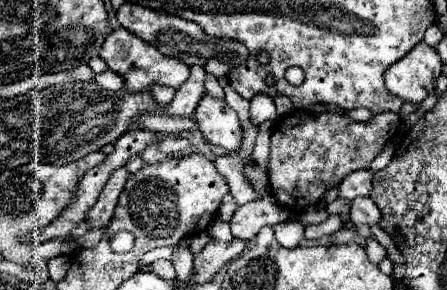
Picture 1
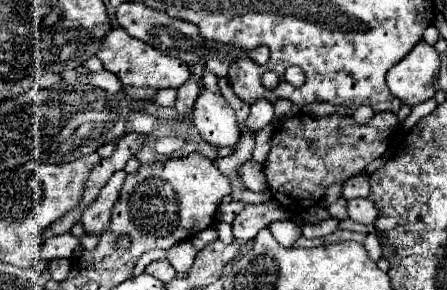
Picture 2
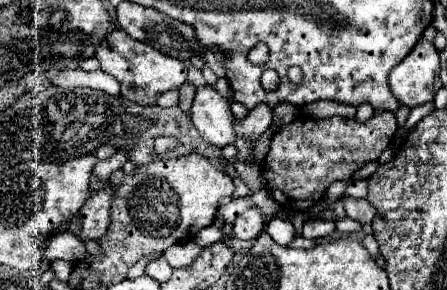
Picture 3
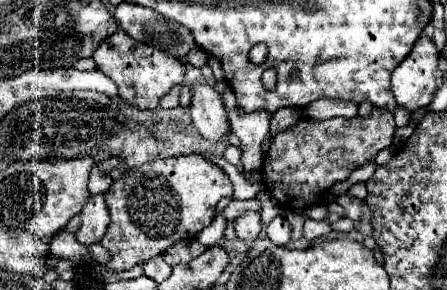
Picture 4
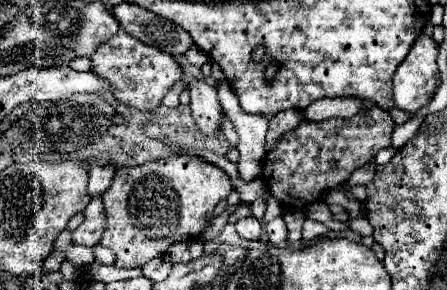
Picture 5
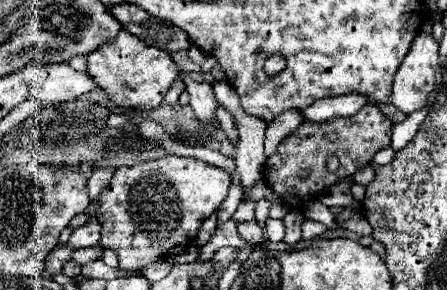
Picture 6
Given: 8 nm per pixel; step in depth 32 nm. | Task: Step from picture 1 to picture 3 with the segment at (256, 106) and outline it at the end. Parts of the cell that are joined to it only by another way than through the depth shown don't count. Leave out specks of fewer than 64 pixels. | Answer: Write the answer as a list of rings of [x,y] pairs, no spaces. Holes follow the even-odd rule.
[[[260,104],[252,108],[242,122],[234,119],[234,130],[238,136],[254,142],[270,124],[272,124],[272,108],[268,108],[268,104]]]

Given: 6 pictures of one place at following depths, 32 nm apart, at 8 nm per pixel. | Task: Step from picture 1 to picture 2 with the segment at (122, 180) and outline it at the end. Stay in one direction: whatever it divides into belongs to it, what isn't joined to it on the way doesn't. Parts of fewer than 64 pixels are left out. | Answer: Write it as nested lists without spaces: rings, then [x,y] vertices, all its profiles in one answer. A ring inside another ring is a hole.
[[[116,170],[112,174],[112,178],[108,180],[108,184],[100,190],[98,198],[88,206],[88,210],[84,210],[82,224],[88,234],[102,234],[108,228],[112,208],[118,200],[118,194],[120,194],[124,180],[126,180],[126,170]]]

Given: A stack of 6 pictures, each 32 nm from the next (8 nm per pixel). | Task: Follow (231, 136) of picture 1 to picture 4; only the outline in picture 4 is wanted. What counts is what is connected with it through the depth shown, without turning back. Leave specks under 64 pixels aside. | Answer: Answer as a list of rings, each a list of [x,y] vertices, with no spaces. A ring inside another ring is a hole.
[[[194,84],[192,94],[190,114],[202,138],[226,142],[230,138],[230,120],[222,96],[210,84]]]

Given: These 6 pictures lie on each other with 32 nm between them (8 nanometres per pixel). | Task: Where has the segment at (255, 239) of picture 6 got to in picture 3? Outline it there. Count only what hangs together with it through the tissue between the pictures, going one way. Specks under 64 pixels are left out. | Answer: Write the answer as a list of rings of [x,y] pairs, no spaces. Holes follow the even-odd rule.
[[[258,206],[248,208],[232,224],[234,236],[240,240],[254,240],[264,230],[264,226],[266,226],[266,218],[264,218],[262,208],[258,208]]]

